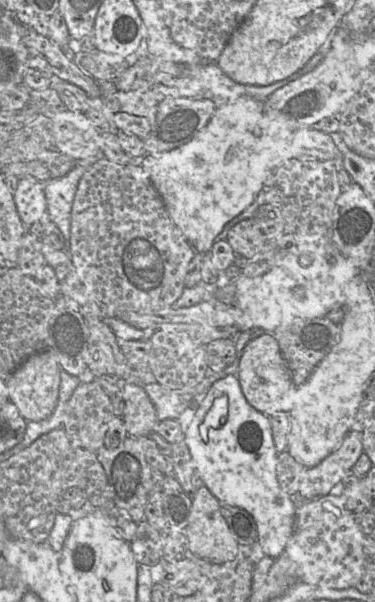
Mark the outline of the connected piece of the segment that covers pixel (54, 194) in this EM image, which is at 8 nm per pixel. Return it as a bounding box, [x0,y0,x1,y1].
[42,157,101,251]

